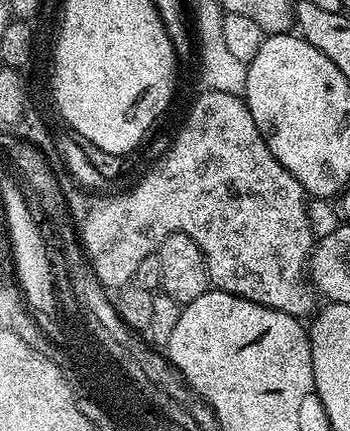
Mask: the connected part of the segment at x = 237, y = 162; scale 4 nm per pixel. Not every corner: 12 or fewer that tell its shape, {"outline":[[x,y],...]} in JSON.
{"outline":[[243,96],[193,103],[168,158],[78,229],[106,290],[162,239],[215,288],[307,318],[302,183]]}

